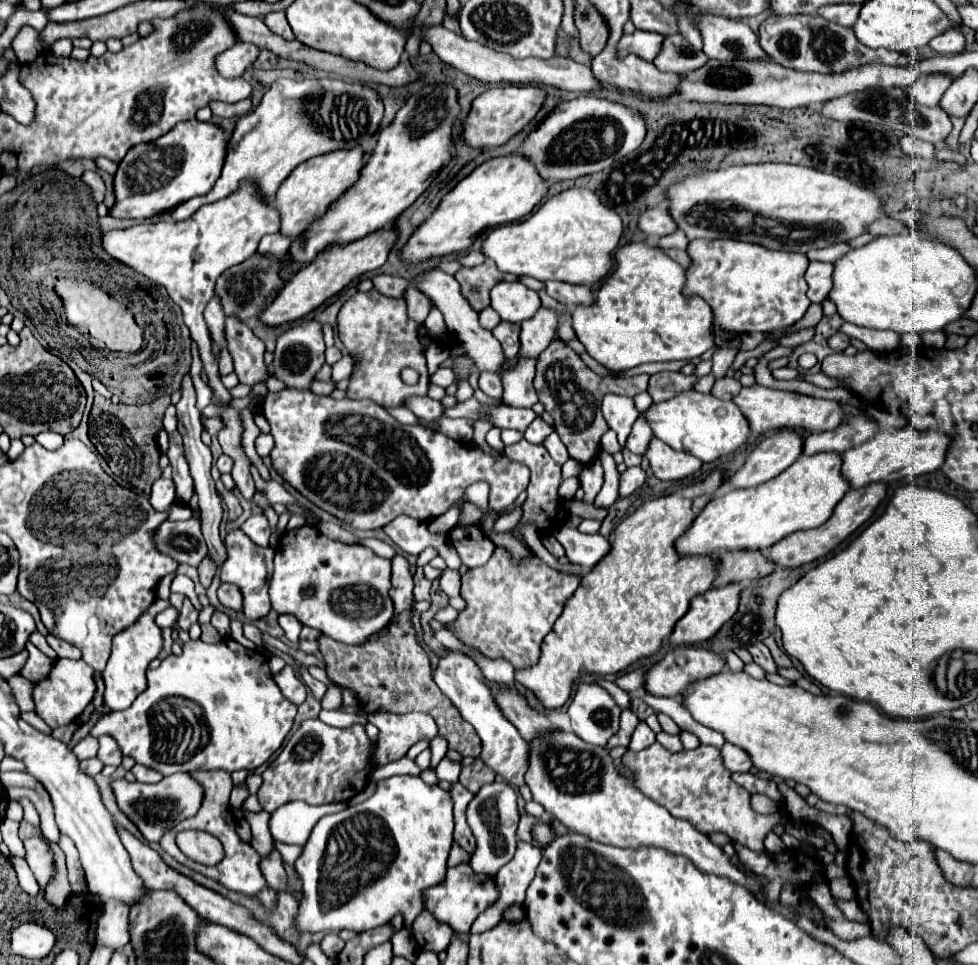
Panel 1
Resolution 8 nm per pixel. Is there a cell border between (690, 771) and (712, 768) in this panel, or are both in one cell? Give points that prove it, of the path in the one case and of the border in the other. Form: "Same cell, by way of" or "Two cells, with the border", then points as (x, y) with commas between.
Same cell, by way of (693, 775)

